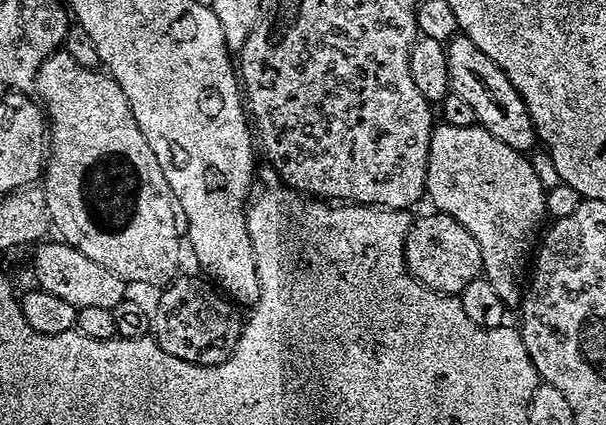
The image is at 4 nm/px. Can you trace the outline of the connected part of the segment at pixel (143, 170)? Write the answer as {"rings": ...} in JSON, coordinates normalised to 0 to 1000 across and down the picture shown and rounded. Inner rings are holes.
{"rings":[[[102,113],[92,118],[84,132],[78,132],[78,141],[71,141],[61,172],[58,221],[69,231],[66,238],[71,242],[71,266],[78,280],[78,369],[71,402],[71,445],[81,492],[81,518],[86,539],[101,548],[96,551],[99,567],[137,593],[137,602],[144,602],[144,612],[157,612],[157,621],[170,621],[170,631],[190,640],[190,649],[196,649],[210,668],[234,664],[239,673],[259,673],[257,678],[277,673],[287,654],[294,652],[297,635],[292,633],[299,626],[302,551],[300,544],[299,551],[292,544],[295,494],[287,478],[282,442],[276,433],[276,414],[269,414],[269,395],[262,395],[262,376],[256,376],[256,358],[249,358],[236,311],[229,311],[226,285],[216,264],[216,245],[210,235],[210,226],[203,226],[203,207],[196,207],[193,191],[182,184],[178,172],[124,151],[124,141],[117,141],[117,132]]]}

